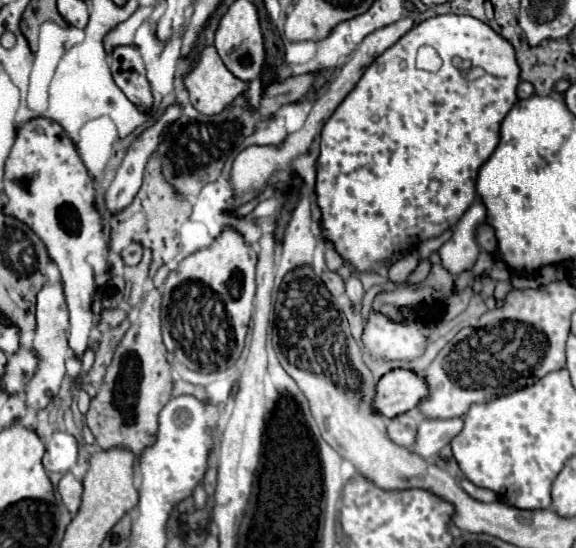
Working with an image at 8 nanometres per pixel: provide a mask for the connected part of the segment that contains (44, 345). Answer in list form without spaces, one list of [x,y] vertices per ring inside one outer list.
[[[60,281],[46,283],[36,295],[36,335],[34,335],[34,345],[32,345],[40,357],[40,365],[28,383],[30,389],[26,391],[26,401],[34,409],[42,409],[50,403],[50,399],[60,389],[62,377],[66,375],[66,369],[64,369],[64,357],[68,351],[66,327],[68,327],[68,307],[66,307],[62,283]]]

